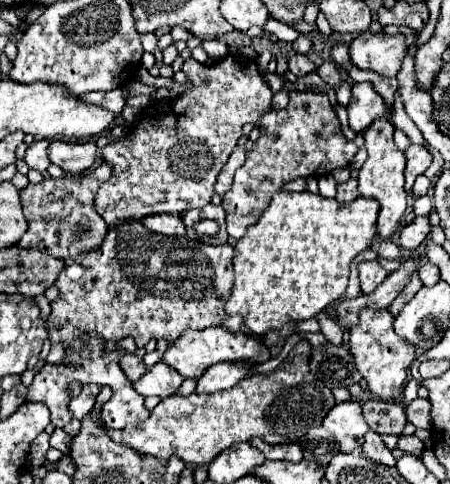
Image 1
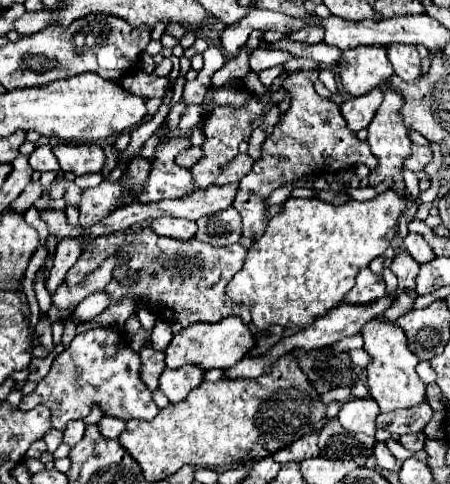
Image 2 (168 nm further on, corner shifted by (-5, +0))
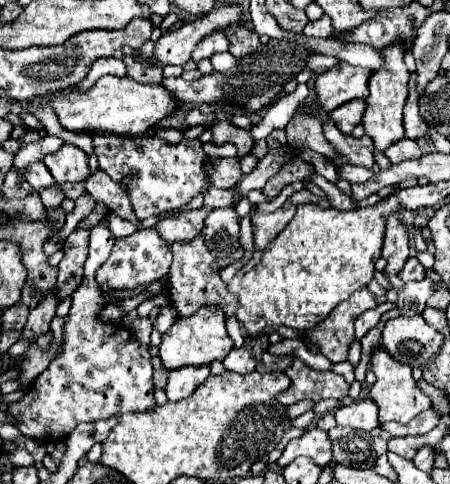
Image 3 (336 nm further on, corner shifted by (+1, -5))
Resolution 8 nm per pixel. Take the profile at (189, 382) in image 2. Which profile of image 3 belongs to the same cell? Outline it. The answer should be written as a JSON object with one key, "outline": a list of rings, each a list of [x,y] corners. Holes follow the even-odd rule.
{"outline":[[[200,366],[200,368],[178,368],[176,372],[170,372],[168,386],[166,386],[168,400],[178,402],[178,400],[190,396],[196,390],[196,386],[208,378],[208,374],[210,374],[208,366]]]}

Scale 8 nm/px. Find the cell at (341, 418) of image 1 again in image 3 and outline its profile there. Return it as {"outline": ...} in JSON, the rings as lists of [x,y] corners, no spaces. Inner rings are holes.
{"outline":[[[356,400],[350,406],[342,406],[334,412],[338,426],[350,426],[354,430],[370,432],[378,422],[378,408],[372,400]]]}

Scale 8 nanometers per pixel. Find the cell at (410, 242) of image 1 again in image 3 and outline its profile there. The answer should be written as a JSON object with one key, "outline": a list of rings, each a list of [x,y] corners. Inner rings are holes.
{"outline":[[[410,258],[404,268],[398,272],[400,280],[402,282],[410,282],[410,280],[422,280],[424,278],[424,266],[416,260],[416,258]]]}

